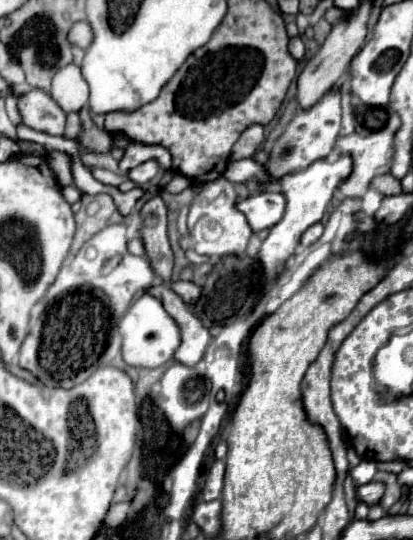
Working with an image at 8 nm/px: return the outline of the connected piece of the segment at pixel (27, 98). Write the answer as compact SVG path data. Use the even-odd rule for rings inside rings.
M31 89L29 93L17 97L17 109L27 127L49 135L63 135L65 119L59 119L59 115L65 113L43 89Z

